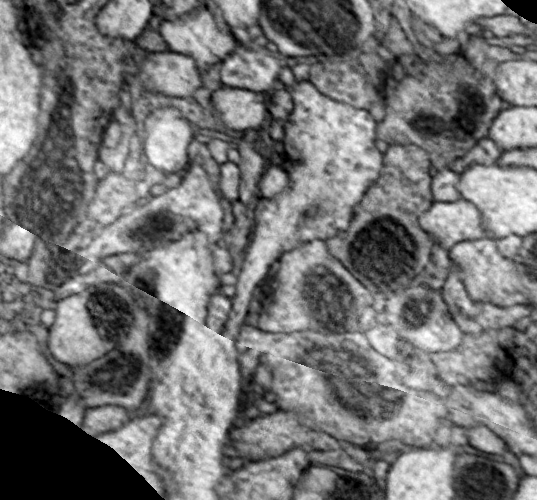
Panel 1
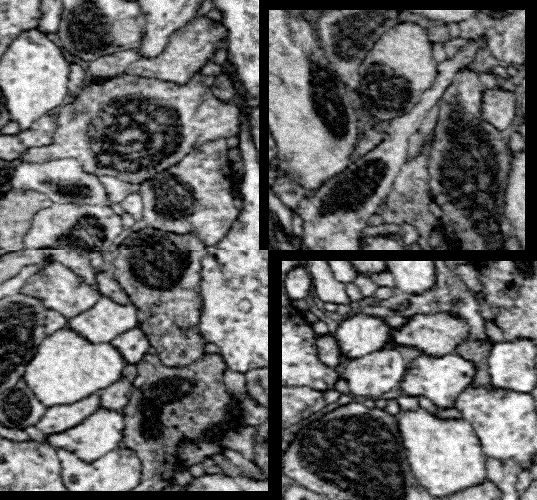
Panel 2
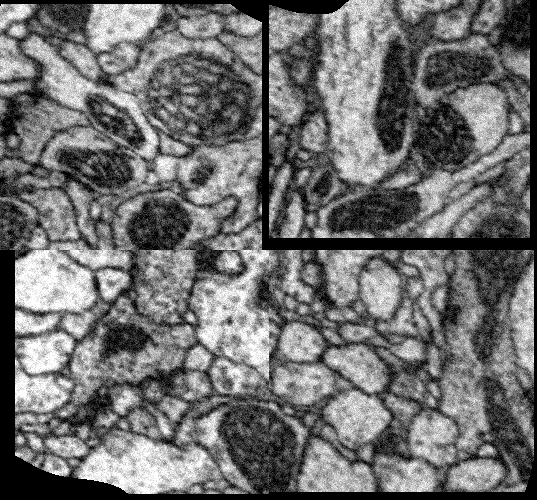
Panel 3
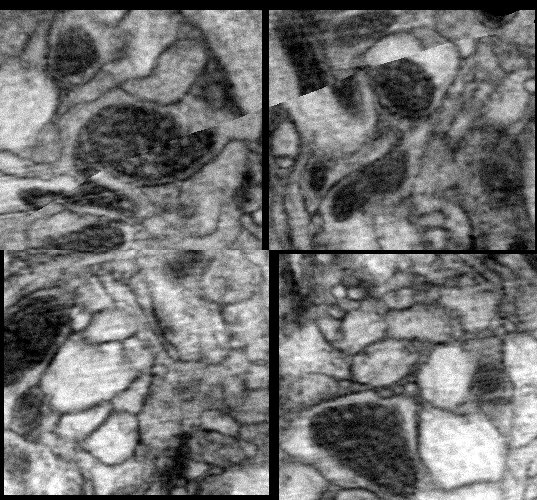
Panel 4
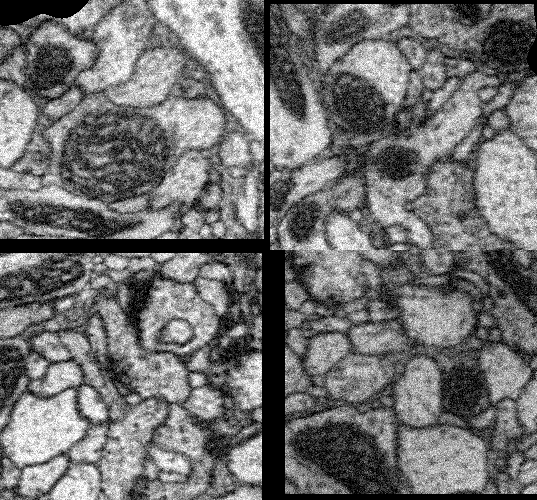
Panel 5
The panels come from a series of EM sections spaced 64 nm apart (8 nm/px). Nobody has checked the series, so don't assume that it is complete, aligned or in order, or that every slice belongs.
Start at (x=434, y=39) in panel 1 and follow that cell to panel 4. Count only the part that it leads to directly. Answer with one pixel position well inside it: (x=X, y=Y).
(x=226, y=456)

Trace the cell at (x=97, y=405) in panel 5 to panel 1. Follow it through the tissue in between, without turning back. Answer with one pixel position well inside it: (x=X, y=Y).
(x=442, y=185)

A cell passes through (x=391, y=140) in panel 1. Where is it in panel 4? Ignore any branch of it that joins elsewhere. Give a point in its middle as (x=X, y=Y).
(x=179, y=390)

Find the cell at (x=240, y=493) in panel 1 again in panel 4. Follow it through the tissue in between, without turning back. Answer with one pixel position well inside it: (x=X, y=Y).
(x=151, y=27)

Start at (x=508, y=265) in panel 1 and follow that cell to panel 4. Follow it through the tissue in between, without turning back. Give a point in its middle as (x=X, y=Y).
(x=87, y=291)

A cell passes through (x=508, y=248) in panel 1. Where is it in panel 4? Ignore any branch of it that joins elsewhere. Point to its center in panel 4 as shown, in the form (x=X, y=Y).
(x=80, y=318)

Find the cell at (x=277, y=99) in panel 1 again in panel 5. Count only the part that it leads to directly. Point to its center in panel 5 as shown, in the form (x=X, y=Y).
(x=296, y=343)

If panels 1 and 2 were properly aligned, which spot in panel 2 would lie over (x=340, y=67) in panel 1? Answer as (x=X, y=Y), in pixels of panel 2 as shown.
(x=298, y=418)

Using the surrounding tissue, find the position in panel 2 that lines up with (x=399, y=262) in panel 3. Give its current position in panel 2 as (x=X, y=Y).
(x=386, y=223)

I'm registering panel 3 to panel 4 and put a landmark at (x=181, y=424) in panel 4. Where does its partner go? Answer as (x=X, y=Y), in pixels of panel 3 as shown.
(x=111, y=369)

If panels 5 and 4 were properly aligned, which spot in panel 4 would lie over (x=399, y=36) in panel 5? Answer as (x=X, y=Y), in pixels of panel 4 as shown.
(x=422, y=34)

